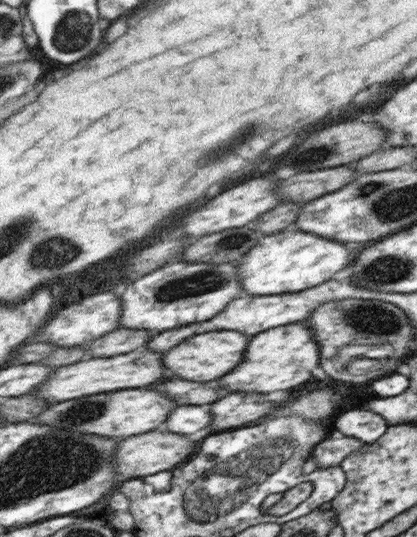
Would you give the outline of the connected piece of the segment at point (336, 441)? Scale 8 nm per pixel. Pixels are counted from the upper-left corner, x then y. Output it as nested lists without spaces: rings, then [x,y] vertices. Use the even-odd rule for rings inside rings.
[[[330,434],[313,450],[312,460],[315,469],[325,469],[325,467],[345,464],[345,457],[353,454],[353,451],[367,448],[367,444],[355,438],[349,438],[338,434]]]

